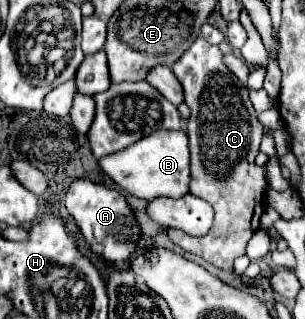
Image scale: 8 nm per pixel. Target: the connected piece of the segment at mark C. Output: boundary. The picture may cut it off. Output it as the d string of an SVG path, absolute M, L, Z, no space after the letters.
M204 39L196 43L172 65L174 75L184 87L184 101L192 109L188 121L192 181L190 193L206 199L214 207L214 225L203 237L193 237L183 231L167 228L173 243L188 253L194 253L220 269L232 269L232 261L246 253L246 243L258 227L264 213L264 169L254 163L262 141L256 111L248 99L244 85L224 67L222 51Z

